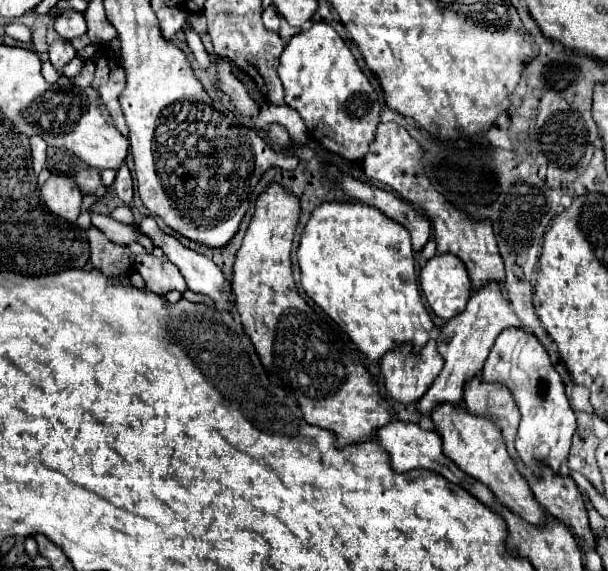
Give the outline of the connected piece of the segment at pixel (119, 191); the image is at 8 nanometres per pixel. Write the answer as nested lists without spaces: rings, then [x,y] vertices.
[[[122,165],[120,171],[116,173],[114,191],[116,191],[116,195],[120,197],[120,201],[124,201],[126,205],[132,203],[132,193],[134,193],[134,189],[132,189],[132,177],[130,177],[130,171],[128,171],[126,165]]]

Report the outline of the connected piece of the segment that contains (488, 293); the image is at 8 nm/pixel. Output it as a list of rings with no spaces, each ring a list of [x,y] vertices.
[[[490,283],[490,285],[474,291],[466,309],[458,317],[452,317],[438,333],[436,343],[438,343],[440,355],[444,357],[444,367],[442,367],[440,375],[436,377],[436,381],[432,383],[432,387],[428,389],[428,393],[424,393],[424,397],[418,401],[416,407],[418,407],[420,415],[430,417],[432,407],[438,403],[460,405],[464,383],[468,379],[472,379],[472,375],[480,373],[496,337],[500,335],[500,331],[504,331],[508,327],[524,329],[522,321],[516,317],[516,313],[512,313],[512,305],[510,305],[508,297],[504,295],[502,287],[496,283]]]

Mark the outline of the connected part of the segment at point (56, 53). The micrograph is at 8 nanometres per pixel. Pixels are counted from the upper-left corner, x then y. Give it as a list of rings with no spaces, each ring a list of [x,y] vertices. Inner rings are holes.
[[[56,39],[50,47],[48,47],[48,53],[50,53],[50,63],[60,71],[72,57],[76,57],[76,49],[72,47],[70,41],[64,41],[64,39]]]

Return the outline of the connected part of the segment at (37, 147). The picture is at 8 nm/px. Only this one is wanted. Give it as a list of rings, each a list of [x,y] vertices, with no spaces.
[[[36,135],[36,137],[30,139],[30,145],[32,145],[34,171],[36,171],[36,175],[38,175],[38,173],[42,171],[42,167],[44,167],[44,161],[46,161],[46,141],[44,141],[40,135]]]

